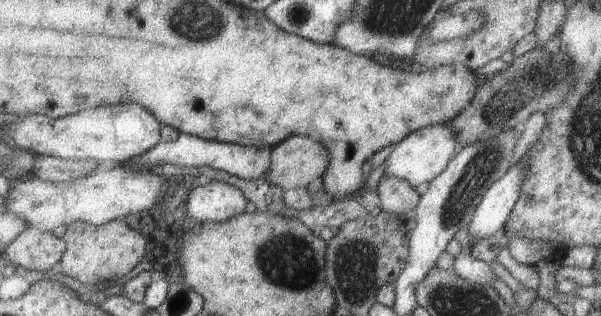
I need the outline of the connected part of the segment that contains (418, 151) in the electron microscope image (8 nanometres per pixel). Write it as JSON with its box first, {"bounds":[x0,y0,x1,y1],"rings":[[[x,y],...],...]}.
{"bounds":[383,122,459,187],"rings":[[[449,122],[421,127],[394,144],[393,150],[383,162],[385,165],[383,177],[391,175],[403,179],[412,187],[422,182],[428,183],[443,172],[458,146],[459,141]]]}

